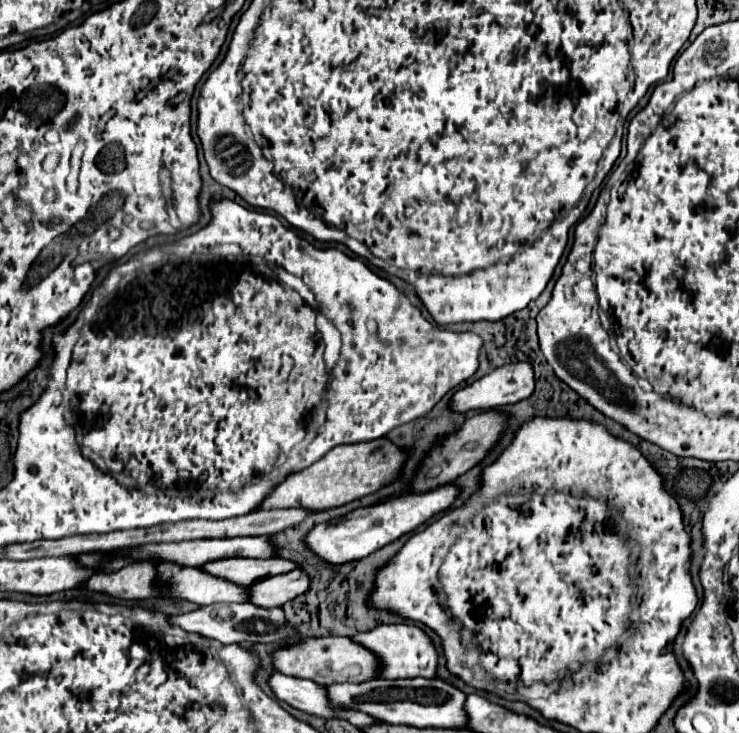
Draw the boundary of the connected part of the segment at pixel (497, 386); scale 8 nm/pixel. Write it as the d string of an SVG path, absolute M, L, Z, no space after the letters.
M515 362L515 364L505 364L499 366L495 370L491 370L491 374L483 376L481 380L473 382L471 386L459 390L453 396L451 408L457 412L467 412L467 410L491 410L491 408L501 408L507 404L515 404L521 402L525 398L529 398L535 392L535 374L533 374L533 366L529 362Z

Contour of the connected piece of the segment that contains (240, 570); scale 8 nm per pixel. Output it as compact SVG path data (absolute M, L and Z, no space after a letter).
M223 558L215 562L207 562L203 570L213 576L221 576L231 582L251 586L255 584L255 580L263 580L267 576L275 576L281 572L291 572L297 566L299 564L295 564L293 560L285 560L285 558L265 558L265 560L261 558Z

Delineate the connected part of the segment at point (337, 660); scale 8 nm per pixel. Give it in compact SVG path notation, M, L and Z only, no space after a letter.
M337 636L301 640L299 644L293 644L289 648L275 652L273 664L275 664L275 670L281 674L295 676L295 678L307 678L323 686L341 684L341 682L361 684L367 680L375 680L379 678L379 672L383 666L379 656L375 656L371 650L363 648L361 644L355 644L351 638L337 638Z

